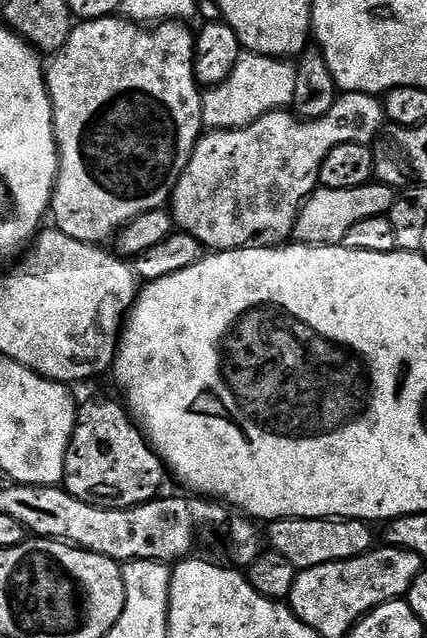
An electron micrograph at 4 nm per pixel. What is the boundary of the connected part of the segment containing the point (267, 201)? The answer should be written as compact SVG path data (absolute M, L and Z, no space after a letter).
M341 92L335 106L318 120L298 120L289 110L263 114L242 128L218 128L202 135L173 191L171 215L180 231L191 234L210 253L240 248L275 248L293 235L301 205L319 187L323 158L335 146L372 145L386 123L382 101L372 92Z

